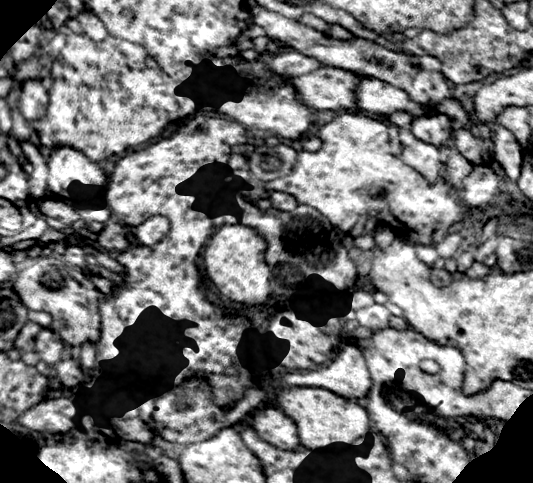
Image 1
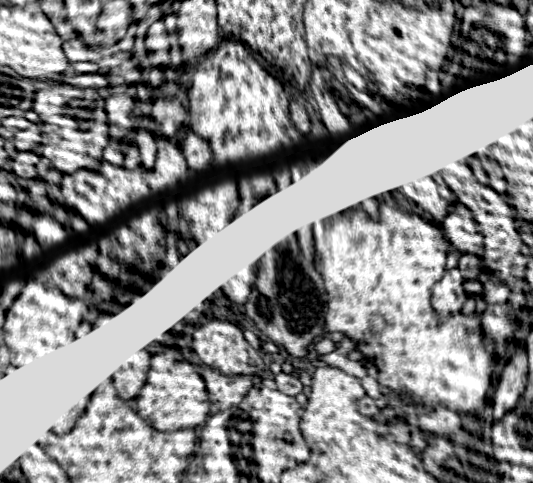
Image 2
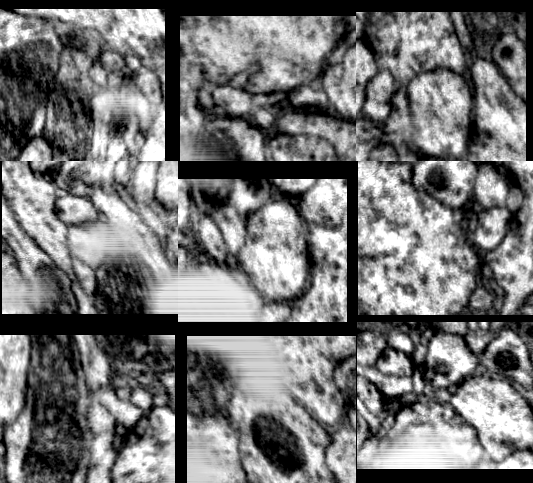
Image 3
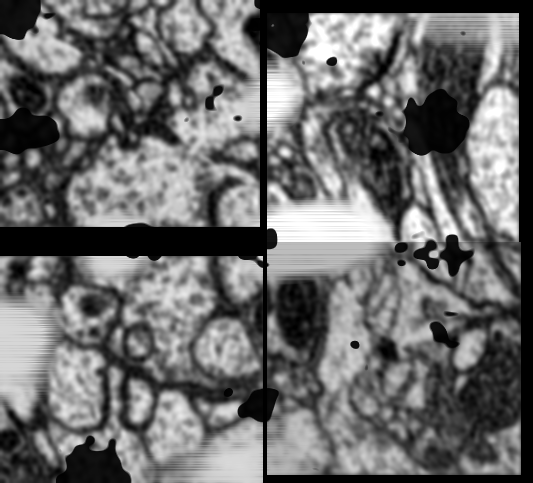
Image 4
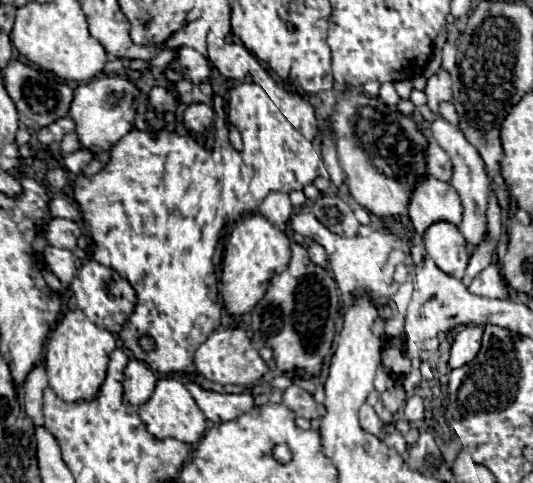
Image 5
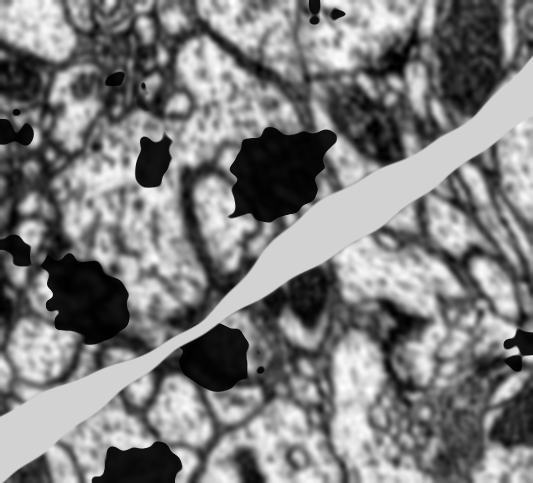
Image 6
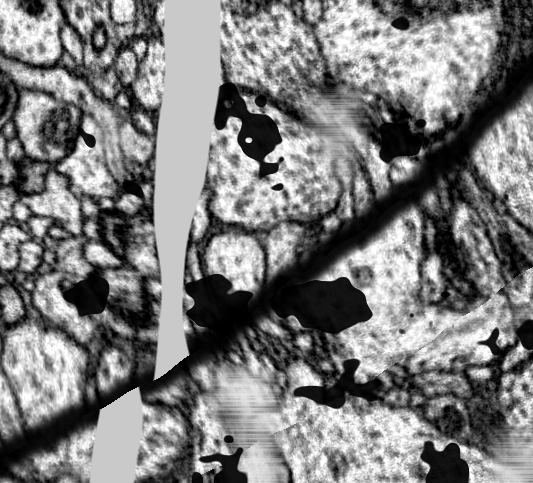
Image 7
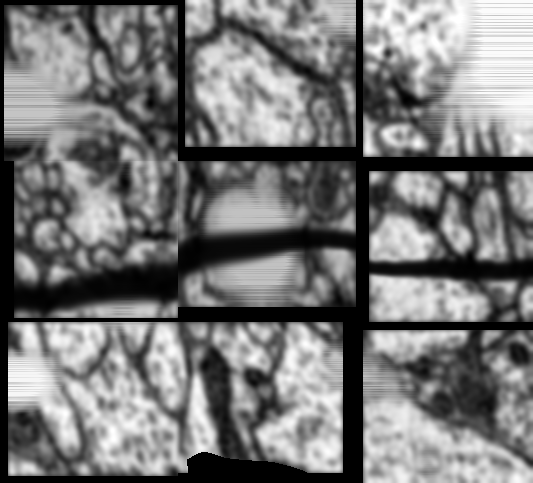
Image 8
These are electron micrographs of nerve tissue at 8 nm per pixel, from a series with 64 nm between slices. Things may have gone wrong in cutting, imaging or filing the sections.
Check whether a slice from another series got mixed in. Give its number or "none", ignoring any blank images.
none

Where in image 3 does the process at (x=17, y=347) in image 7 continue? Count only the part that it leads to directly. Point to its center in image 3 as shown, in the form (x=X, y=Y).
(x=439, y=102)

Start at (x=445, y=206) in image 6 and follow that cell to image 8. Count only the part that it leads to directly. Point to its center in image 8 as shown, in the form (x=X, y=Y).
(x=423, y=188)

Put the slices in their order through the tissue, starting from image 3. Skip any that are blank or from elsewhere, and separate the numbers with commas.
3, 4, 5, 6, 1, 2, 8, 7

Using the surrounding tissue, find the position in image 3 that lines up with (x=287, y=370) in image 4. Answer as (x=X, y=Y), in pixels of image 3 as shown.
(x=235, y=117)

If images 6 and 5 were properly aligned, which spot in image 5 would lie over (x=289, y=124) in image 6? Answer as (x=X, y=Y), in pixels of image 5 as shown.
(x=310, y=130)

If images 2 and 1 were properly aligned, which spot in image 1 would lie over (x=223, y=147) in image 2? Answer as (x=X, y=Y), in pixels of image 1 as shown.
(x=166, y=210)

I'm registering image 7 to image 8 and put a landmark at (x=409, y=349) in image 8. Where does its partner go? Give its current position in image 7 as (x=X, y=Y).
(x=427, y=357)

